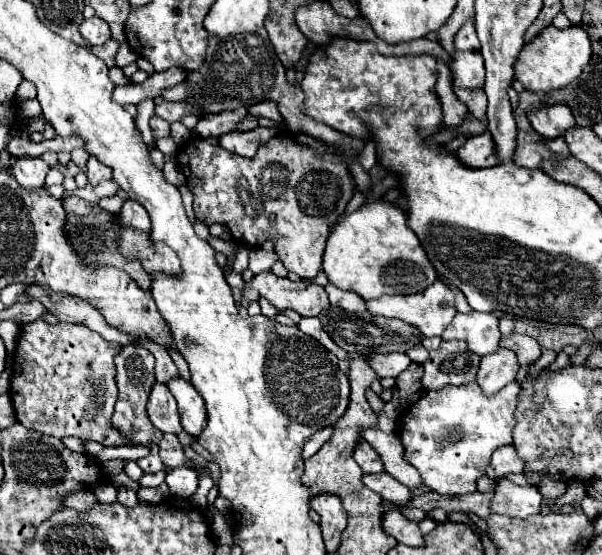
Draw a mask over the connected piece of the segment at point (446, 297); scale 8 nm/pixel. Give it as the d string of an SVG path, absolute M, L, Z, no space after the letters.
M434 281L426 291L422 293L414 293L414 295L394 295L394 297L382 297L382 299L374 299L368 301L368 311L374 315L384 315L384 317L396 317L402 319L414 327L420 329L420 333L424 337L434 337L434 335L442 335L444 329L450 325L452 317L456 315L456 307L454 307L454 293L452 289L444 283L444 281Z

